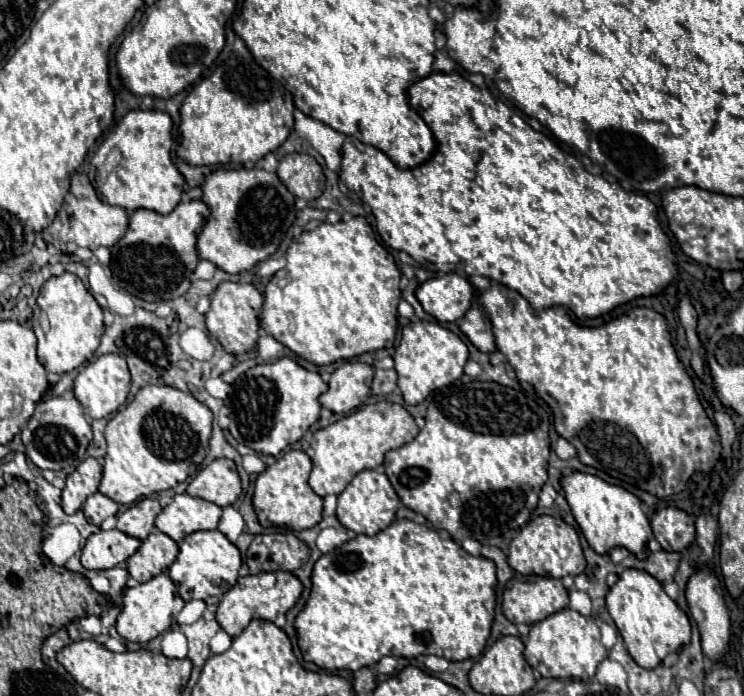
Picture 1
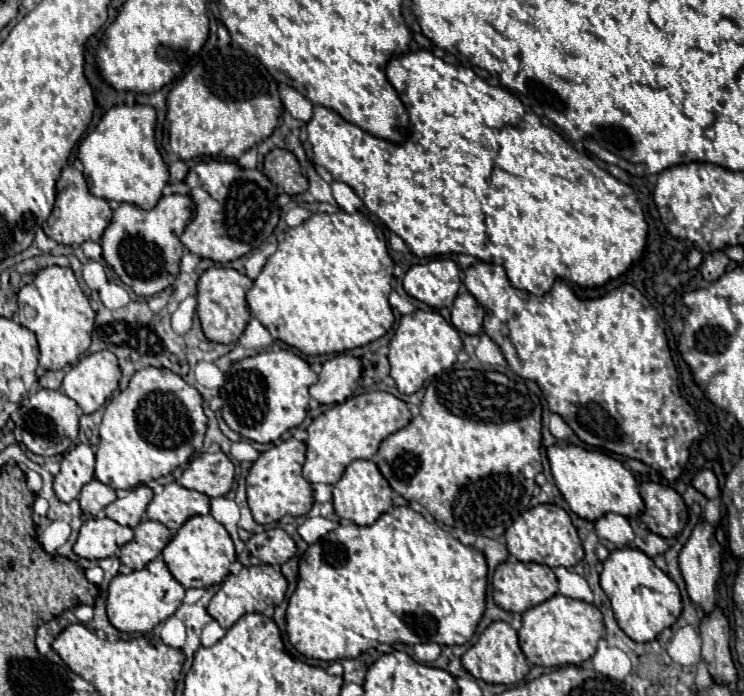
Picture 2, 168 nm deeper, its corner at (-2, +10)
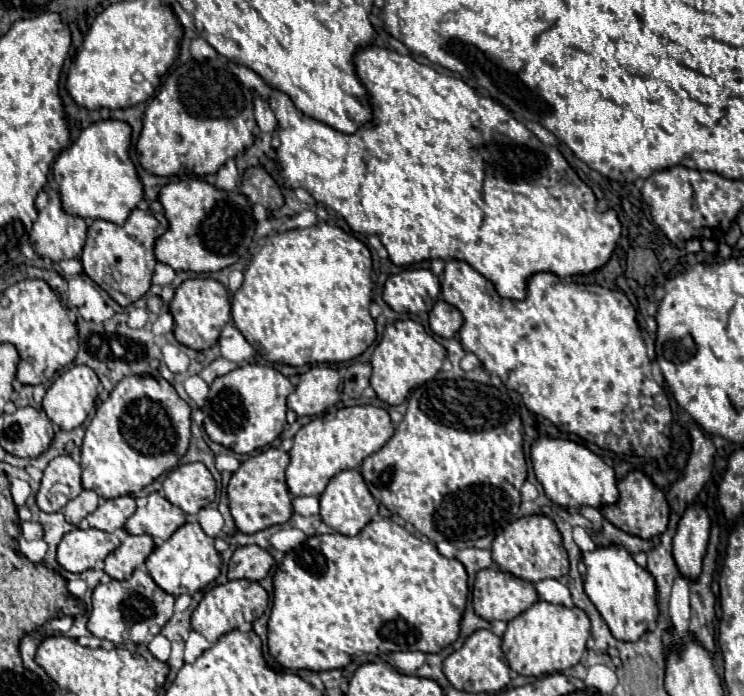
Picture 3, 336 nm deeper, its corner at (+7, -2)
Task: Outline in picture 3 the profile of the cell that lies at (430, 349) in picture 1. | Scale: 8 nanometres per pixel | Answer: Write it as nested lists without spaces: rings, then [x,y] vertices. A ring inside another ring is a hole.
[[[396,320],[386,326],[386,332],[372,354],[372,378],[370,386],[376,396],[388,404],[402,404],[414,386],[434,378],[446,358],[446,348],[438,344],[420,322]]]

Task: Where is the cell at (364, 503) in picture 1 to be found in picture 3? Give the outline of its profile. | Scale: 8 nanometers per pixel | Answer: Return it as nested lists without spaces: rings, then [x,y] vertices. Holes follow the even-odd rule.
[[[344,470],[336,474],[324,494],[320,496],[320,518],[324,524],[328,524],[334,532],[340,532],[344,536],[356,536],[368,522],[372,522],[378,516],[378,504],[372,498],[362,474],[358,470]]]

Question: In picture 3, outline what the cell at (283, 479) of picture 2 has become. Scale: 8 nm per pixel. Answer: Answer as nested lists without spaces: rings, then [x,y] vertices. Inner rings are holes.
[[[268,448],[258,456],[248,458],[240,464],[240,468],[232,474],[228,484],[228,498],[230,498],[230,512],[240,532],[256,534],[268,526],[286,524],[294,514],[292,508],[292,494],[286,484],[286,468],[290,464],[288,452],[280,448]]]

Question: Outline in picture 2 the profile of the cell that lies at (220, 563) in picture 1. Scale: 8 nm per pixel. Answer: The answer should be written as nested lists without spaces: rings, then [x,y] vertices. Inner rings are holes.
[[[207,514],[187,520],[163,548],[161,556],[173,578],[181,582],[183,588],[207,588],[211,584],[223,582],[223,578],[229,574],[229,566],[235,560],[235,546],[225,526],[219,524],[211,514]]]

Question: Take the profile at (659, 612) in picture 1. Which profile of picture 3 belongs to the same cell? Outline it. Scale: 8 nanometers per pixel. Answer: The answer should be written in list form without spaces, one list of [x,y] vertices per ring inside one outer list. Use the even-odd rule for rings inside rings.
[[[596,548],[594,552],[584,552],[582,560],[586,564],[584,590],[606,620],[612,636],[624,642],[636,642],[648,632],[650,622],[656,622],[660,616],[654,578],[648,570],[640,568],[624,548]]]

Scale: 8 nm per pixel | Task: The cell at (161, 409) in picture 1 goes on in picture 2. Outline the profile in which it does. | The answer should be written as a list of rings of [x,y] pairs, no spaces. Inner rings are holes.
[[[147,366],[135,372],[133,378],[129,380],[129,386],[107,402],[99,426],[99,444],[95,452],[95,478],[115,490],[131,490],[139,484],[147,484],[149,480],[167,476],[203,448],[205,426],[207,416],[203,412],[201,394],[171,370]]]

